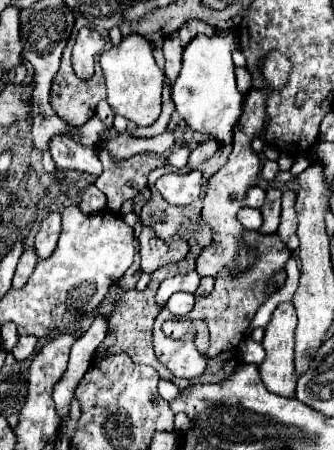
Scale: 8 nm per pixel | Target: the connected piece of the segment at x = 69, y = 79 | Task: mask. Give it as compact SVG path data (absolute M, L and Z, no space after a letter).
M78 17L76 19L76 25L72 29L72 35L70 35L70 41L62 53L62 63L60 63L60 71L58 75L54 77L52 81L52 93L50 93L50 105L52 109L56 111L56 115L66 121L68 125L84 125L92 115L94 115L94 109L98 105L98 101L106 99L106 85L104 85L104 77L102 75L94 75L90 81L78 81L74 77L74 71L72 71L72 65L70 65L70 51L72 51L72 45L74 45L74 37L76 33L82 29L82 27L90 27L90 21L86 17Z

